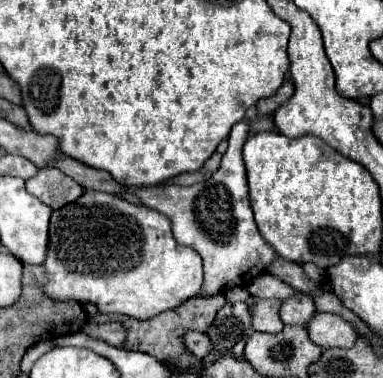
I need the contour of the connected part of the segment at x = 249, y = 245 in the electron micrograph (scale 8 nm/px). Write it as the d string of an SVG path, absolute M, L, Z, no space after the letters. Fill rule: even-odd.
M241 120L229 134L229 148L221 158L221 168L205 182L193 186L151 186L135 188L141 202L171 220L173 236L179 244L193 248L203 258L205 284L201 294L215 294L233 286L247 286L255 276L269 270L275 250L263 240L253 220L249 204L247 170L243 162L243 144L247 140L247 122Z

